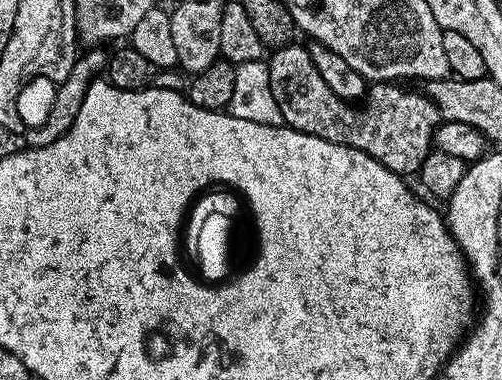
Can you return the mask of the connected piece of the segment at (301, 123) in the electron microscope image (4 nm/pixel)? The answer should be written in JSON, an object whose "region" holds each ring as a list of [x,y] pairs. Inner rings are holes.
{"region":[[[289,44],[271,51],[267,59],[268,71],[270,72],[270,90],[274,92],[274,100],[278,100],[278,108],[284,117],[283,125],[292,126],[296,130],[301,130],[307,134],[313,134],[319,138],[325,138],[331,142],[342,142],[345,146],[352,146],[356,150],[366,152],[374,156],[390,172],[401,176],[415,175],[420,169],[422,160],[431,154],[434,149],[434,139],[436,129],[441,124],[440,113],[438,108],[428,95],[416,90],[403,90],[403,85],[393,84],[390,82],[377,82],[367,91],[366,101],[363,103],[364,110],[351,110],[351,105],[346,104],[345,99],[338,97],[330,90],[330,84],[322,80],[322,72],[312,59],[311,49]]]}

